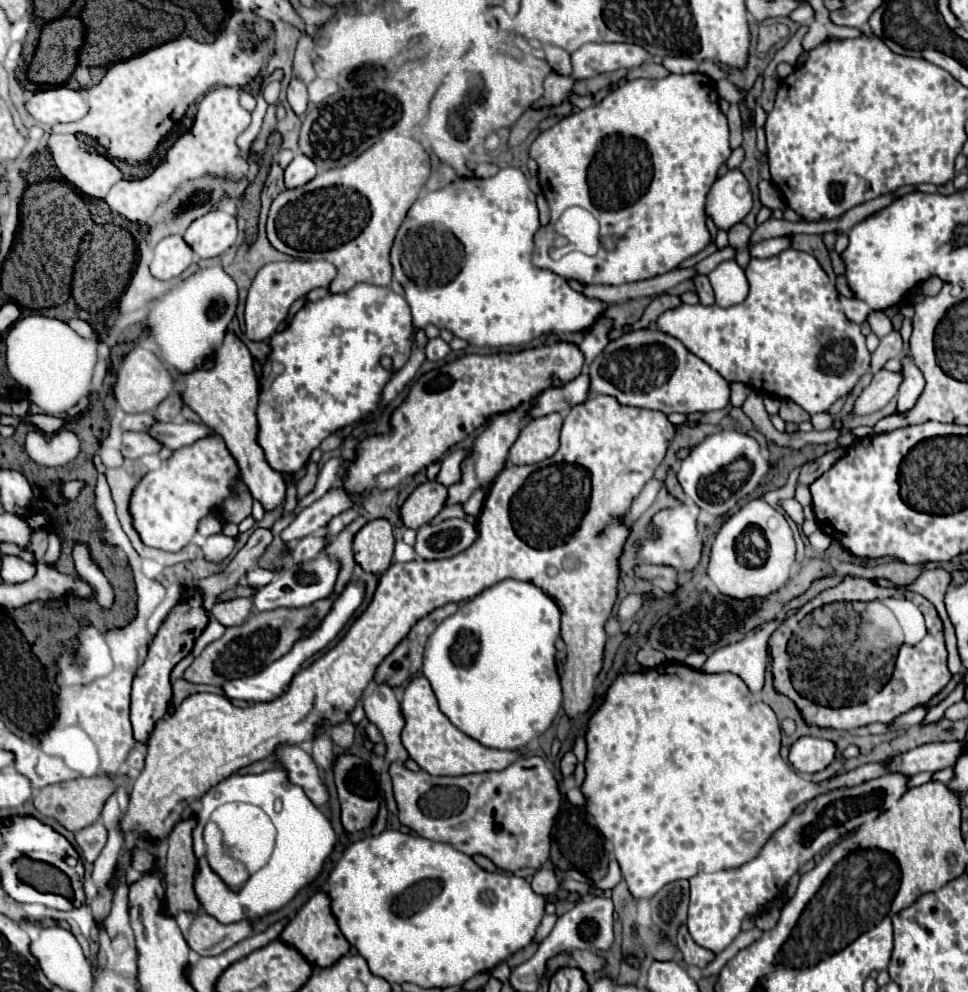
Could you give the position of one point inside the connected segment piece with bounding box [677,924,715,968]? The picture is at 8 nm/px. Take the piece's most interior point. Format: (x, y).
(693, 953)

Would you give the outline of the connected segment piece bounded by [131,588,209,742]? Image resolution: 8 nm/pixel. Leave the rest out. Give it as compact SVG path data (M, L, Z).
M185 588L181 592L181 600L177 606L169 612L165 622L161 624L155 640L149 646L147 660L143 666L137 670L135 680L133 680L133 704L131 704L131 724L135 730L135 740L147 742L149 734L153 732L155 724L165 716L169 702L171 702L171 680L169 674L171 670L183 660L191 650L197 640L197 636L207 628L209 624L209 612L203 606L203 596L197 588Z

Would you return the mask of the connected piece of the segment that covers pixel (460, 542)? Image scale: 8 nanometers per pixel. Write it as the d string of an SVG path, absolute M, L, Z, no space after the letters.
M449 518L439 524L425 524L417 530L415 552L423 560L451 558L469 548L477 538L473 524L461 518Z

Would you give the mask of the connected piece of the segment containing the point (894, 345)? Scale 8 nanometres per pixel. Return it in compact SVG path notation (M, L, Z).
M893 330L891 334L883 336L879 342L879 348L871 356L871 372L877 374L889 358L899 358L901 350L903 350L903 340L901 340L899 332Z

